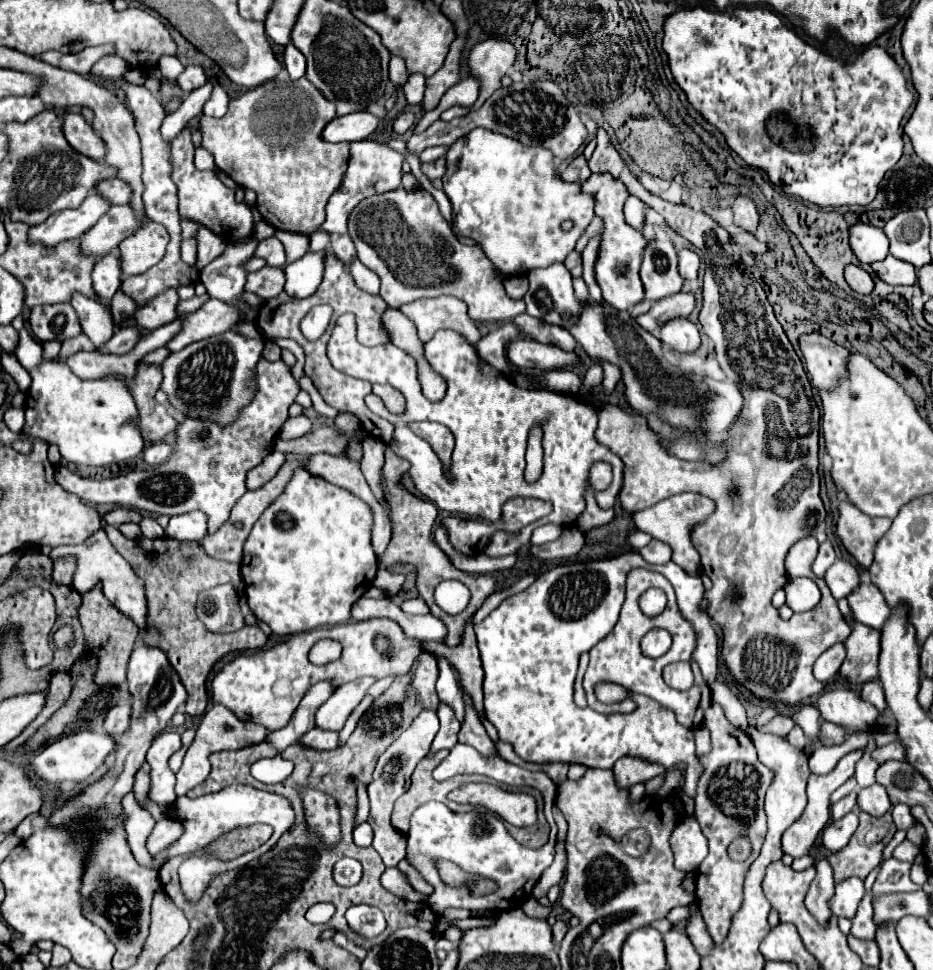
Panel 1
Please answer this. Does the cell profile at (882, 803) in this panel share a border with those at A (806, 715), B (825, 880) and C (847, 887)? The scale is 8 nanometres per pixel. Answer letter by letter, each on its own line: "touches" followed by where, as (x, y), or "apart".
A: apart
B: apart
C: apart

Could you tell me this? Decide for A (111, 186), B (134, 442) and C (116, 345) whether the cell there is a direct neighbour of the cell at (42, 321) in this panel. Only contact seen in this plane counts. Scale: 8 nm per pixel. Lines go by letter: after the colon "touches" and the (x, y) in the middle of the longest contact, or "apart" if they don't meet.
A: apart
B: touches (37, 338)
C: apart

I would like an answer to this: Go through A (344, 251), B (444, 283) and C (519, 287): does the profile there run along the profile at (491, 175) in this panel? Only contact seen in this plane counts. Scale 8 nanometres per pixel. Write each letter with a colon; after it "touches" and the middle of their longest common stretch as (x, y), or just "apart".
A: apart
B: touches (488, 258)
C: touches (514, 275)

